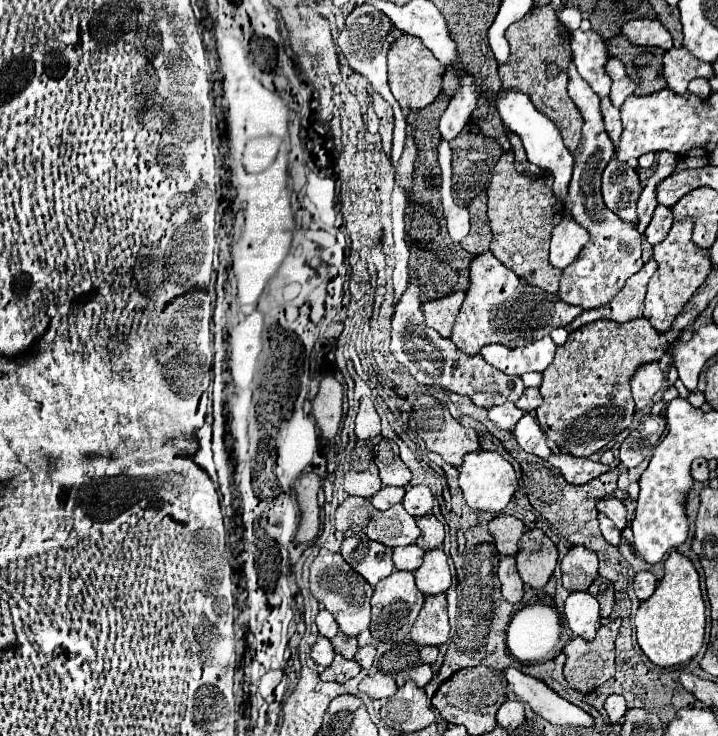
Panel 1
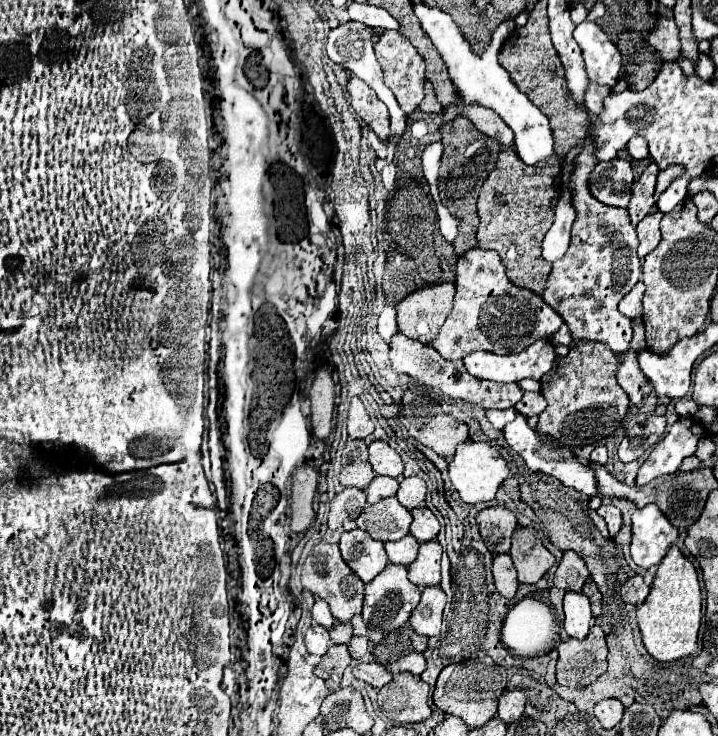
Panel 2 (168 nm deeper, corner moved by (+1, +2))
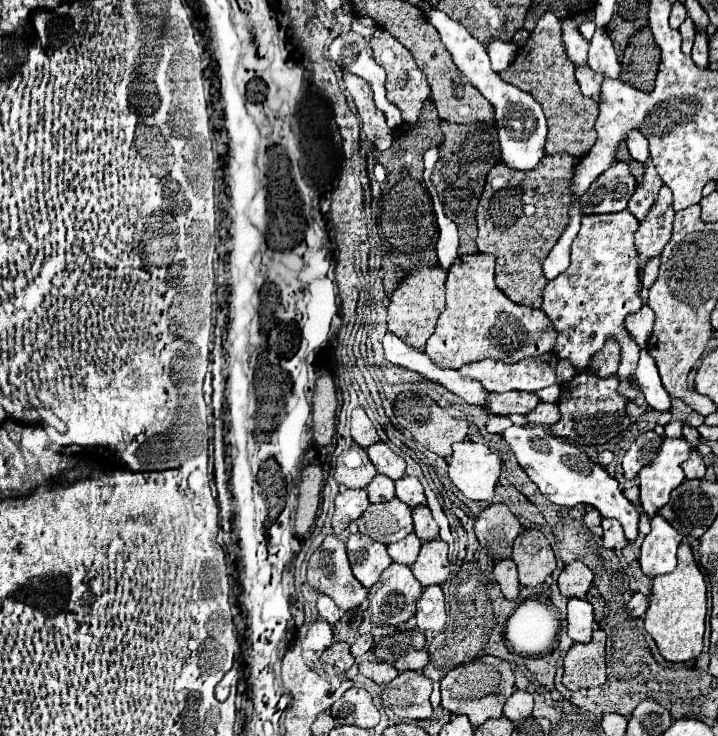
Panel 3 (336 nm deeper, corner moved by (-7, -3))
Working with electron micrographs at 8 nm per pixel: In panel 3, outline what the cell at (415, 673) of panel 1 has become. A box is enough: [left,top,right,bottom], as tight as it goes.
[395,650,429,672]

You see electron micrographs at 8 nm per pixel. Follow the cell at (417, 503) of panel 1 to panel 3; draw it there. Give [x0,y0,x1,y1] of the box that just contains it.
[395,476,425,508]

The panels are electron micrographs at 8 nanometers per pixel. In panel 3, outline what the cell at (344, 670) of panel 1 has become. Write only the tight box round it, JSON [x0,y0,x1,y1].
[321,642,353,674]

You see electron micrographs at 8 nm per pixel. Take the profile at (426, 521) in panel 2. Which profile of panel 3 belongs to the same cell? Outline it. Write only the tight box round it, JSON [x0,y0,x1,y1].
[413,504,439,542]

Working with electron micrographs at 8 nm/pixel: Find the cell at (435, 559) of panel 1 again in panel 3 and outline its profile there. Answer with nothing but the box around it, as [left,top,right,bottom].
[411,540,449,586]

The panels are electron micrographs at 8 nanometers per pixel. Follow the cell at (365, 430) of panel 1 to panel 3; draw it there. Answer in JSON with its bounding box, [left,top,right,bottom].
[351,406,379,448]

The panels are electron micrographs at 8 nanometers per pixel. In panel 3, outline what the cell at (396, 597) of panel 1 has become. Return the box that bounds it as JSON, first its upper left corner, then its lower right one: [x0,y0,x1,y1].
[369,562,421,626]

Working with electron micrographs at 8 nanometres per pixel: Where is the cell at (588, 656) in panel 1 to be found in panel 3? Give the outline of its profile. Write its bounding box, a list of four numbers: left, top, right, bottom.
[563,630,605,690]

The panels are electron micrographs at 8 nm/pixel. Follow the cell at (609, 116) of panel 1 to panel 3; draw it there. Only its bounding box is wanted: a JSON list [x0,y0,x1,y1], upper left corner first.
[575,66,603,100]

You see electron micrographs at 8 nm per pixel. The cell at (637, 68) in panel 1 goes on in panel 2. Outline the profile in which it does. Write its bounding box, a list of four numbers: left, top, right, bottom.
[617,31,663,91]

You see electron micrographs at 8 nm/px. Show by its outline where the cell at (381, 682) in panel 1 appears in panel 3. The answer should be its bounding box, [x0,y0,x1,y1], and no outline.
[359,662,399,684]

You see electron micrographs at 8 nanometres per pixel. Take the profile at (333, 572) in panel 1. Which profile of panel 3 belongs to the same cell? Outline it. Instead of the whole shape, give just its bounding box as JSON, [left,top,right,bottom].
[307,536,367,612]

